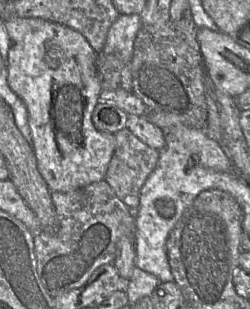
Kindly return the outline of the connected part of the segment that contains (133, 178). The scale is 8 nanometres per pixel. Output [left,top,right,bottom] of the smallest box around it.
[105,127,159,215]

